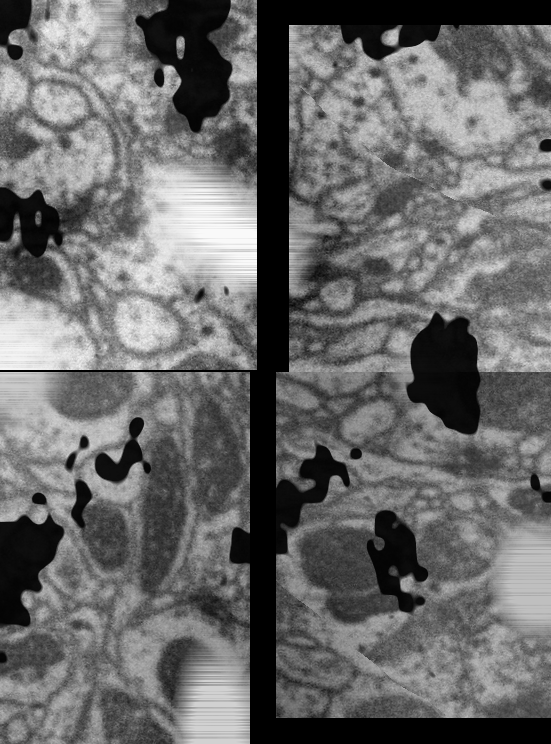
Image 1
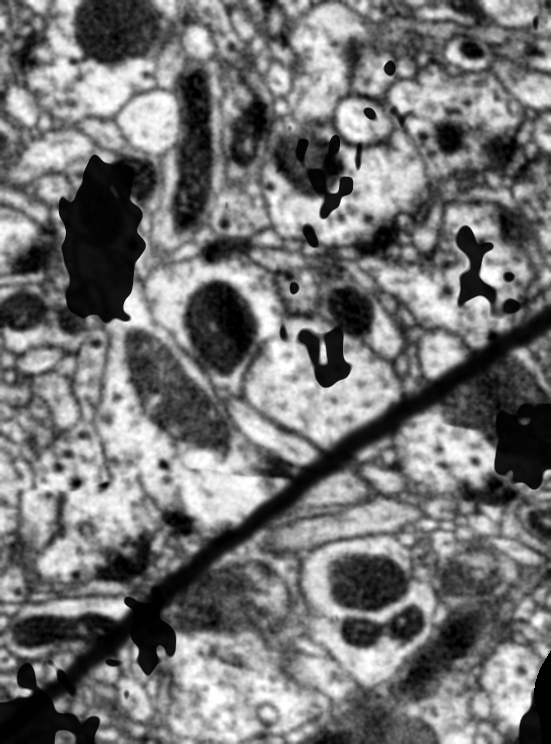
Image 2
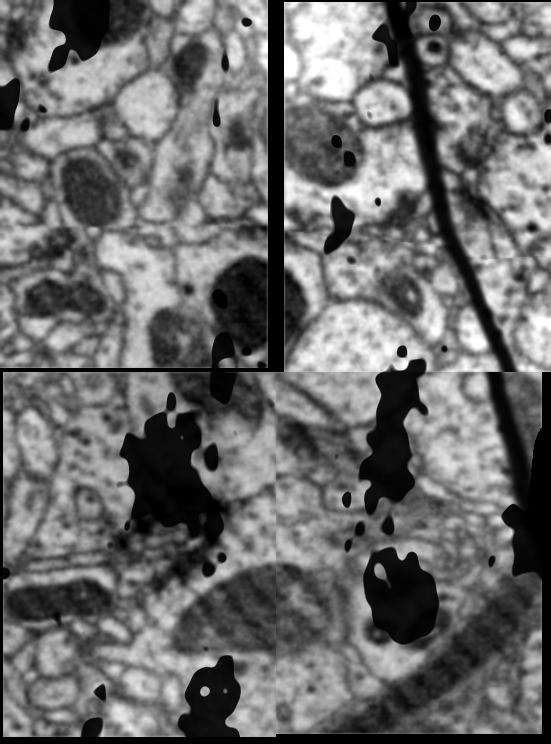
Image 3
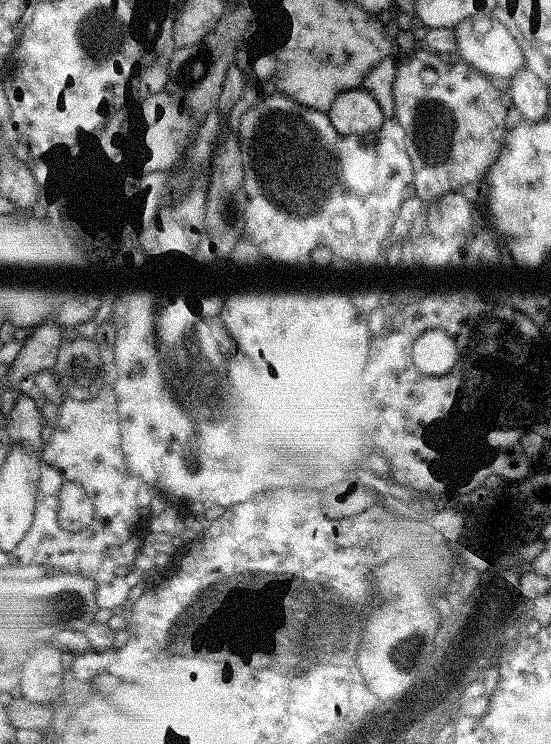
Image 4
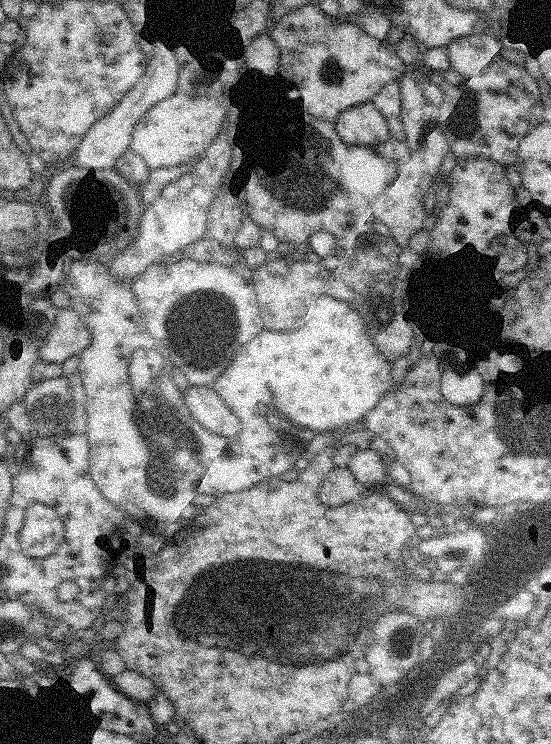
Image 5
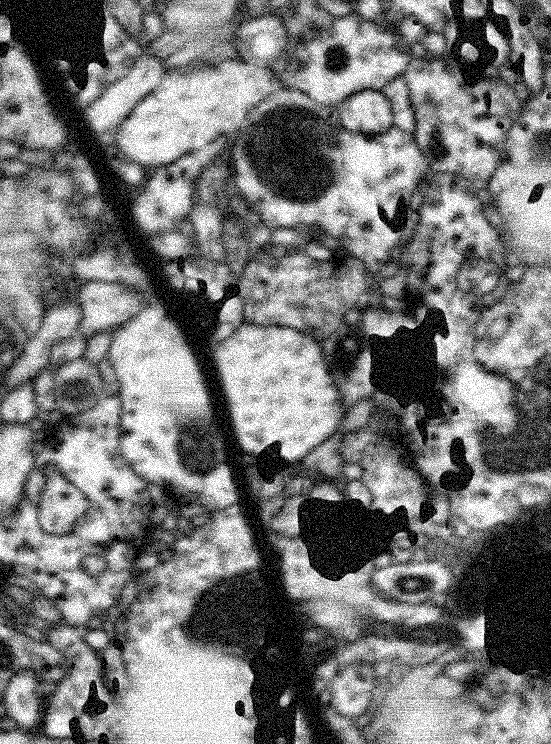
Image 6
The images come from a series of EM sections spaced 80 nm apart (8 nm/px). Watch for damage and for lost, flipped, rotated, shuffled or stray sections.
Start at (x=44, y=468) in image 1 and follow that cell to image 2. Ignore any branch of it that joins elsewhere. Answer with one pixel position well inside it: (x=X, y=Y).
(x=104, y=132)

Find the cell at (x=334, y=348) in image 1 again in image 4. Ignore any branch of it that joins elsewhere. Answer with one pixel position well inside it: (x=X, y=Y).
(x=21, y=714)

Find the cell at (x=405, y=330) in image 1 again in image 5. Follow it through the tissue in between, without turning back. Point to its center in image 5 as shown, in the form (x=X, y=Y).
(x=131, y=685)

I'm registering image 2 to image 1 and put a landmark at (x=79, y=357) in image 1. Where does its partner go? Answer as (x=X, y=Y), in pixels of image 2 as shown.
(x=391, y=393)

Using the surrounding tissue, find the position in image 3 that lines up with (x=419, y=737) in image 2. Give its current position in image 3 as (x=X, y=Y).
(x=444, y=729)

